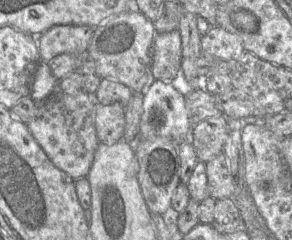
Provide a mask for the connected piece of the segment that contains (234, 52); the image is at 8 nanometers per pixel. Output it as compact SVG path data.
M218 25L201 37L201 49L204 53L225 61L236 61L245 52L240 38Z

